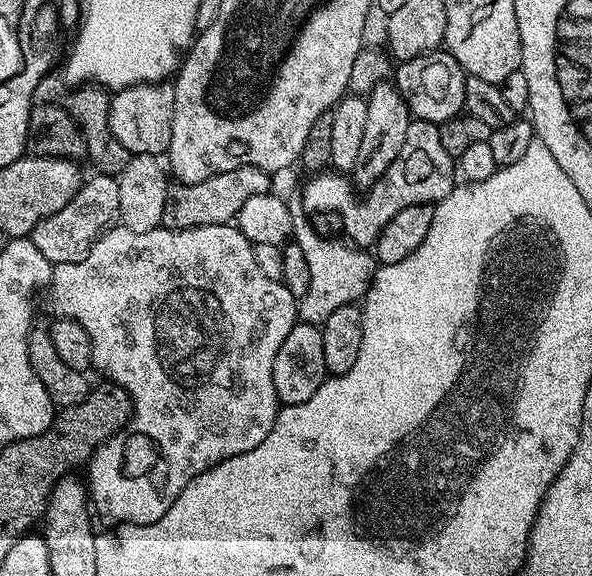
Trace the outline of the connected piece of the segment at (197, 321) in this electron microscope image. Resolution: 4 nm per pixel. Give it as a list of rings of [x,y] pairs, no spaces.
[[[220,223],[219,225],[203,225],[182,231],[173,231],[170,227],[158,226],[150,232],[133,233],[122,225],[114,225],[105,234],[94,241],[93,248],[87,257],[78,263],[58,263],[53,269],[53,281],[47,288],[49,307],[54,316],[62,319],[74,319],[83,325],[87,337],[91,339],[93,350],[93,367],[101,370],[108,382],[119,385],[133,398],[133,415],[129,424],[117,431],[105,442],[87,464],[89,479],[87,490],[91,507],[98,516],[110,519],[110,524],[134,523],[147,525],[159,521],[167,509],[183,493],[183,489],[199,473],[211,469],[219,461],[235,457],[239,453],[247,453],[271,433],[271,425],[275,425],[275,417],[279,410],[279,400],[275,393],[273,366],[275,353],[279,353],[279,345],[287,341],[287,333],[298,323],[298,300],[285,287],[284,283],[263,277],[259,264],[255,261],[253,244],[236,225]]]

